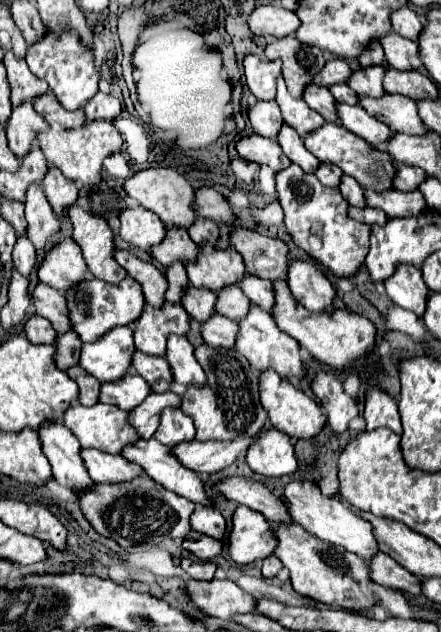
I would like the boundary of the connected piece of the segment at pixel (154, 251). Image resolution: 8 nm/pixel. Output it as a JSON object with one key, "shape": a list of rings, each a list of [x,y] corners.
{"shape":[[[166,226],[166,240],[162,244],[156,244],[150,248],[150,256],[160,262],[162,266],[170,266],[174,260],[196,260],[200,248],[190,240],[188,232],[184,228]]]}

